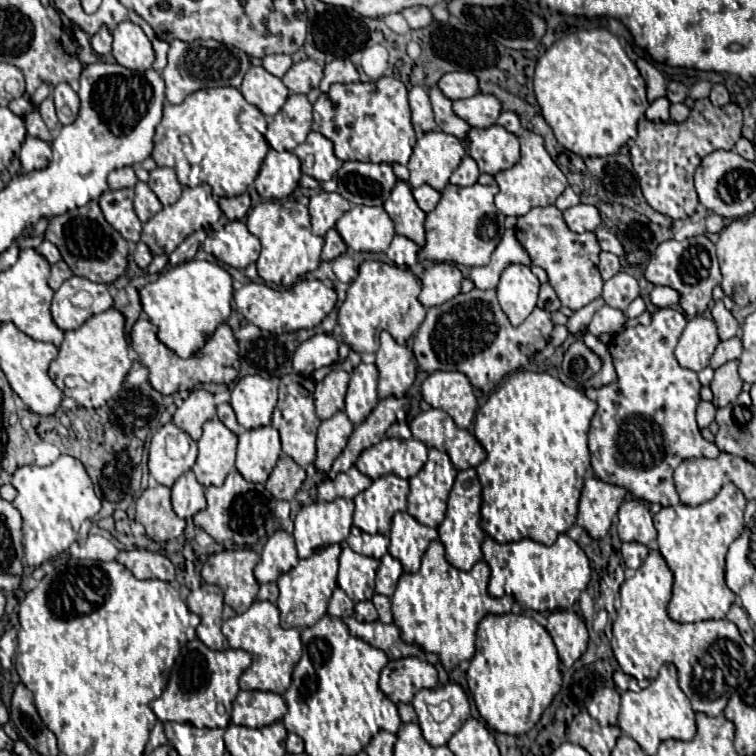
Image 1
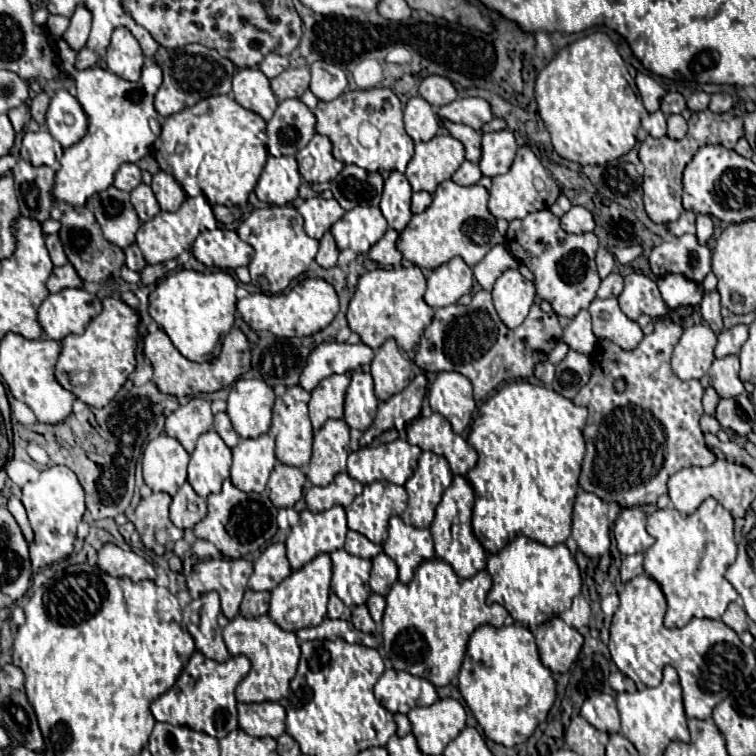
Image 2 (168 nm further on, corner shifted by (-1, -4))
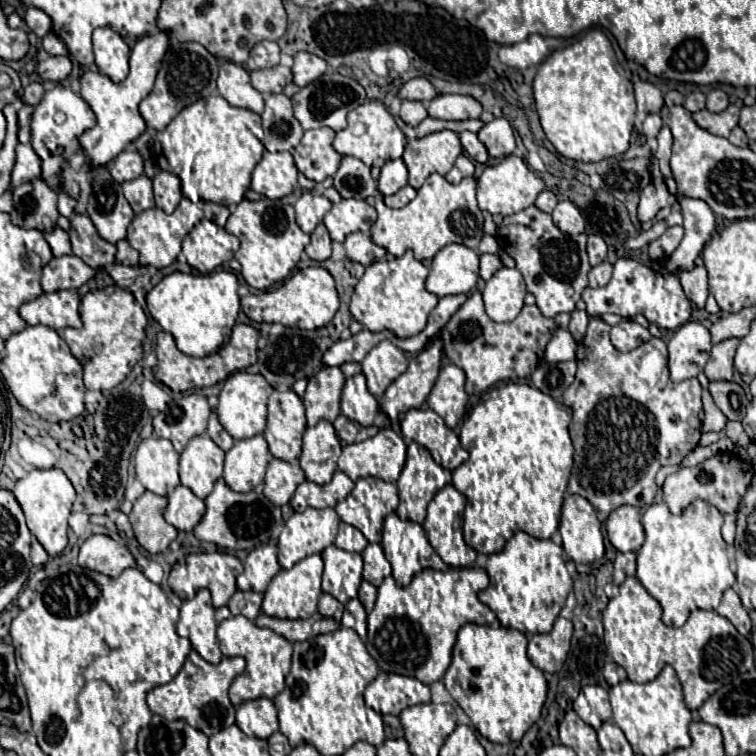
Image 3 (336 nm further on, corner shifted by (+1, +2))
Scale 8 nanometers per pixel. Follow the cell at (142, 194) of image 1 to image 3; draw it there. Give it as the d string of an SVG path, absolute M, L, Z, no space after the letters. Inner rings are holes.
M141 175L141 177L133 179L133 181L123 183L123 193L125 193L129 205L133 207L133 211L135 211L137 215L143 213L145 209L155 207L153 189L151 189L151 179L147 179L145 175Z

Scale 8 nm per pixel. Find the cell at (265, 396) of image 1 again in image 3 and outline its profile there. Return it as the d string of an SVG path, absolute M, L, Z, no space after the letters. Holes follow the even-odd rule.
M237 371L227 377L227 381L219 393L217 413L219 413L221 425L229 431L229 435L233 439L245 439L245 437L263 433L267 421L267 399L269 399L271 391L273 391L273 387L261 375Z

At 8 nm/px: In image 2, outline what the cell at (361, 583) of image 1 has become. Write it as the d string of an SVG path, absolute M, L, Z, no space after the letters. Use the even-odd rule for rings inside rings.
M345 549L333 551L331 561L333 561L333 577L331 577L333 593L347 607L363 605L371 595L369 587L371 561L349 555Z

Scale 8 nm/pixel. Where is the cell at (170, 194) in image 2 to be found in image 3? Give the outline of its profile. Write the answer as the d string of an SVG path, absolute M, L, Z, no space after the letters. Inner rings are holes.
M159 171L153 179L153 191L155 191L155 203L165 213L173 213L173 209L179 205L183 193L181 193L181 179L169 171Z

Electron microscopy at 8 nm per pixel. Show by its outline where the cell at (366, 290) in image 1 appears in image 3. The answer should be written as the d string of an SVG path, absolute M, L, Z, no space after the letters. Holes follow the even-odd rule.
M413 251L405 253L403 257L391 257L371 263L355 285L349 305L351 315L373 333L387 329L399 339L407 339L421 333L427 325L429 313L439 301L433 293L425 291L427 273L427 267L413 257Z

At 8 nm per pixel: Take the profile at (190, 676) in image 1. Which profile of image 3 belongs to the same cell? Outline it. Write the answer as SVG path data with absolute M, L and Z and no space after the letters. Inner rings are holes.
M191 651L185 659L185 665L177 673L177 677L167 683L159 685L149 691L147 705L153 713L165 717L165 719L183 719L191 727L203 731L205 735L215 735L221 729L235 723L235 705L229 701L229 687L237 675L245 671L245 659L243 657L223 657L221 663L213 665L205 661L197 651Z

